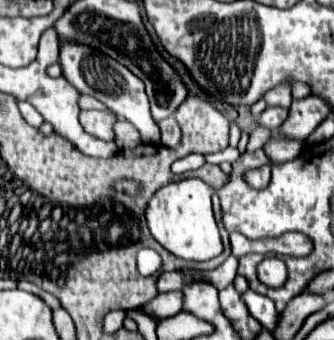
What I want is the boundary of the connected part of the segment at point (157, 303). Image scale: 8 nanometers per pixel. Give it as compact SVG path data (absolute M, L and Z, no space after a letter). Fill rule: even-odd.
M175 291L175 293L159 293L155 301L149 301L149 305L145 305L143 309L153 317L165 319L181 311L181 305L183 305L183 295L181 291Z

